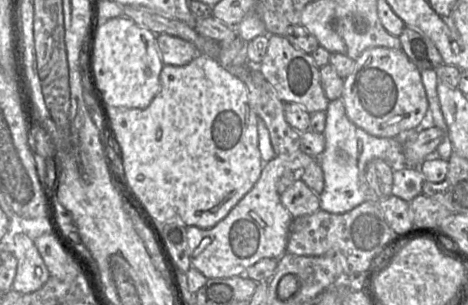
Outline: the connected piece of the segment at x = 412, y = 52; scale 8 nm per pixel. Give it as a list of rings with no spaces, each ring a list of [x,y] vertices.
[[[405,26],[399,39],[401,49],[419,70],[436,70],[443,64],[443,59],[435,44],[418,29]]]

